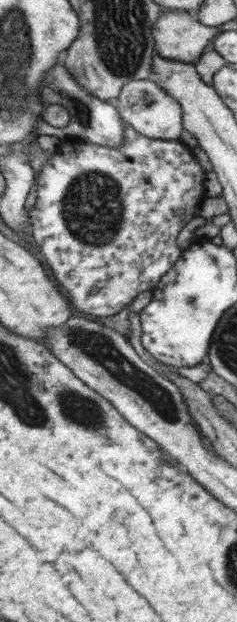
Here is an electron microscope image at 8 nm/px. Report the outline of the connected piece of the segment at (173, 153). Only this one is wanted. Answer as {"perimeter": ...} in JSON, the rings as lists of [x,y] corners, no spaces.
{"perimeter":[[[124,122],[126,142],[120,147],[105,146],[92,142],[78,140],[62,140],[56,154],[48,162],[43,164],[38,173],[37,200],[29,210],[29,223],[31,223],[34,243],[40,245],[40,251],[46,259],[46,265],[52,271],[55,281],[64,289],[73,309],[76,313],[89,318],[109,317],[117,314],[122,308],[142,291],[152,290],[167,272],[172,269],[176,261],[182,257],[184,249],[176,245],[176,237],[180,230],[193,218],[196,217],[195,209],[199,208],[200,202],[206,197],[204,182],[206,171],[197,161],[192,150],[179,140],[148,139],[138,133],[131,125]]]}

